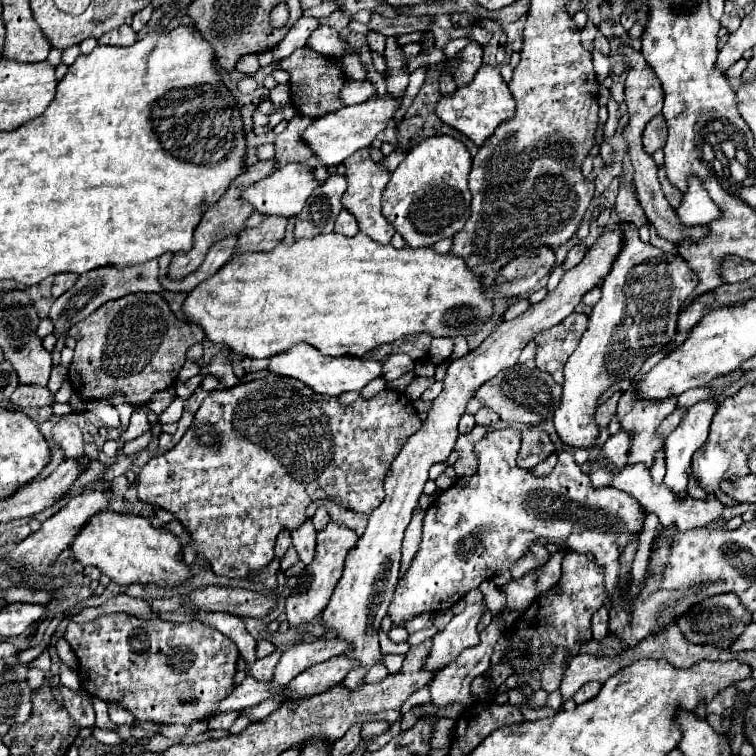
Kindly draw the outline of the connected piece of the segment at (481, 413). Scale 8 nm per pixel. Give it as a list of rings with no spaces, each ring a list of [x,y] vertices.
[[[481,407],[477,413],[475,413],[475,419],[477,419],[477,425],[485,425],[485,427],[489,427],[489,429],[493,429],[493,427],[497,427],[499,425],[499,415],[493,411],[493,409],[489,409],[489,407]]]

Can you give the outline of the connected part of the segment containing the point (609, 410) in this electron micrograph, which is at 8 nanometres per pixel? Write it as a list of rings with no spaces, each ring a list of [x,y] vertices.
[[[623,391],[615,392],[607,401],[597,408],[595,419],[601,429],[607,429],[607,425],[609,425],[609,421],[613,419],[615,409],[617,409],[617,403],[619,403],[619,399],[623,393]]]

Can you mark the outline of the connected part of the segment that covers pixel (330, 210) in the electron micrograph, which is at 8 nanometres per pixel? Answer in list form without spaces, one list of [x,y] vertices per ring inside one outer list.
[[[331,175],[313,195],[307,199],[303,211],[295,221],[295,239],[313,239],[323,233],[333,231],[333,223],[343,209],[341,195],[347,189],[347,181],[343,175]]]

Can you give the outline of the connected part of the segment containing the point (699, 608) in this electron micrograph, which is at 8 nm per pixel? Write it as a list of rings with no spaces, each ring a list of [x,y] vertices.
[[[723,593],[723,595],[715,595],[711,599],[705,599],[703,603],[691,607],[691,611],[677,621],[685,639],[689,639],[691,643],[713,645],[719,649],[729,649],[739,639],[739,635],[743,633],[743,629],[749,623],[751,623],[751,613],[741,605],[741,601],[735,593]]]

